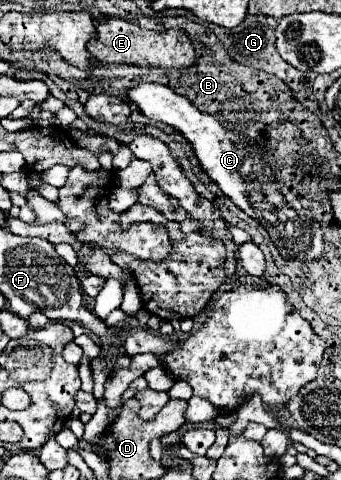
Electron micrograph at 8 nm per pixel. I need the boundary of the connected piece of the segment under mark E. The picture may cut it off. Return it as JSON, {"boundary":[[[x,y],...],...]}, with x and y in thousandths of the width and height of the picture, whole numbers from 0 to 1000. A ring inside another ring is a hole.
{"boundary":[[[317,38],[311,46],[287,50],[282,63],[287,63],[282,79],[258,88],[258,108],[287,129],[393,133],[393,138],[422,138],[422,142],[499,142],[499,146],[534,146],[575,133],[569,96],[540,63],[504,58],[487,67],[434,67],[358,38]]]}

